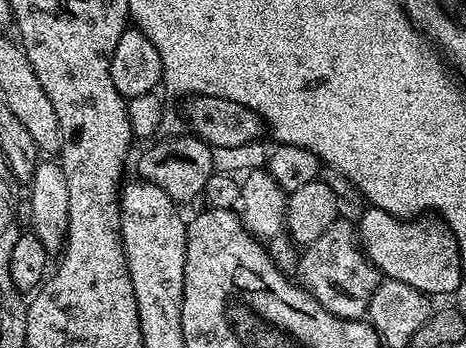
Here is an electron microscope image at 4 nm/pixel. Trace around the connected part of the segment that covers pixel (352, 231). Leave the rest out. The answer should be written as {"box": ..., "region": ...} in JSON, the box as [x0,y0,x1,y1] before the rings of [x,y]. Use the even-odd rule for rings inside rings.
{"box":[298,219,382,321],"region":[[[338,219],[314,243],[310,243],[300,254],[298,270],[299,284],[303,285],[326,311],[348,321],[359,321],[367,314],[368,304],[374,291],[380,286],[382,274],[369,261],[358,240],[358,229],[344,219]]]}

